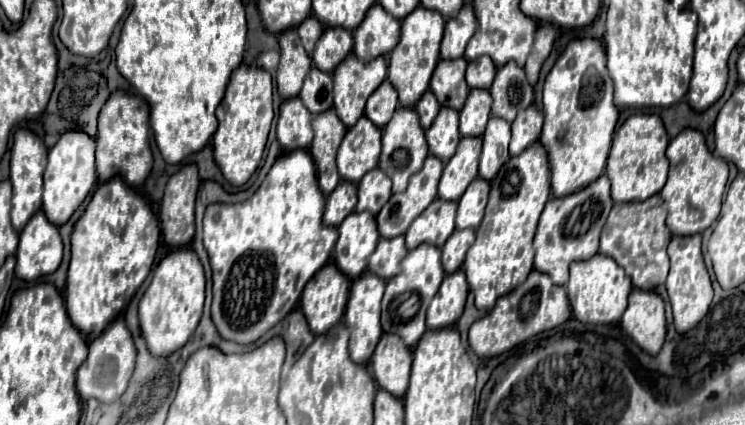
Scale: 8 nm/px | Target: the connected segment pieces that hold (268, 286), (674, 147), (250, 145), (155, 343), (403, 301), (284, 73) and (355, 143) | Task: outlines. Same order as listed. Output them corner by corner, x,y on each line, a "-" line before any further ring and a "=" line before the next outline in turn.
306,149
282,153
262,181
260,189
244,203
208,205
204,213
204,247
212,265
214,299
212,321
218,333
236,343
254,343
278,321
282,321
300,301
312,275
322,269
336,245
336,229
322,223
324,195
316,185
316,167
=
684,129
680,135
676,135
668,145
666,157
670,161
670,175
660,191
660,197
668,209
666,225
674,235
702,233
720,213
722,195
728,183
728,165
708,151
704,135
696,129
=
254,65
238,67
230,77
226,97
216,109
216,117
218,117
218,129
212,137
214,161
220,167
224,179
232,187
242,187
262,161
262,153
274,119
270,73
258,71
=
176,249
158,263
138,309
142,337
154,357
168,357
186,345
202,317
204,285
204,269
192,249
=
420,245
404,257
402,271
392,277
392,281
386,283
386,293
382,299
382,331
384,333
396,333
404,339
408,349
414,349
418,339
426,331
426,311
434,295
438,293
438,287
444,279
444,267
442,267
442,249
436,245
=
294,29
284,31
280,37
280,65
276,69
276,85
282,99
296,97
300,93
300,85
312,69
312,59
300,45
298,33
=
368,119
360,121
346,131
338,149
338,173
344,181
360,183
360,179
378,165
380,157
380,129

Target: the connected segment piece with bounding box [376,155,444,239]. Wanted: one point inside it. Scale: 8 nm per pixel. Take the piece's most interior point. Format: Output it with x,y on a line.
402,209

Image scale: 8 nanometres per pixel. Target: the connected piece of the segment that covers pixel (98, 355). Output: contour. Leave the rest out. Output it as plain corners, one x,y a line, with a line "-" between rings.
118,317
116,321
112,321
108,325
108,329
100,337
96,337
90,343
88,359
80,365
78,375
76,375
76,389
78,389
80,397
82,399
94,397
102,403
114,403
116,399
120,399
120,395
126,391
128,381
132,377
134,359
136,359
136,349
134,349
132,335
128,333
124,319

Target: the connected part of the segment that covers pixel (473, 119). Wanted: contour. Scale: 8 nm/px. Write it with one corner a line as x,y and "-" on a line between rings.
472,89
466,105
460,111
460,135
482,137
490,119
492,97
486,89

